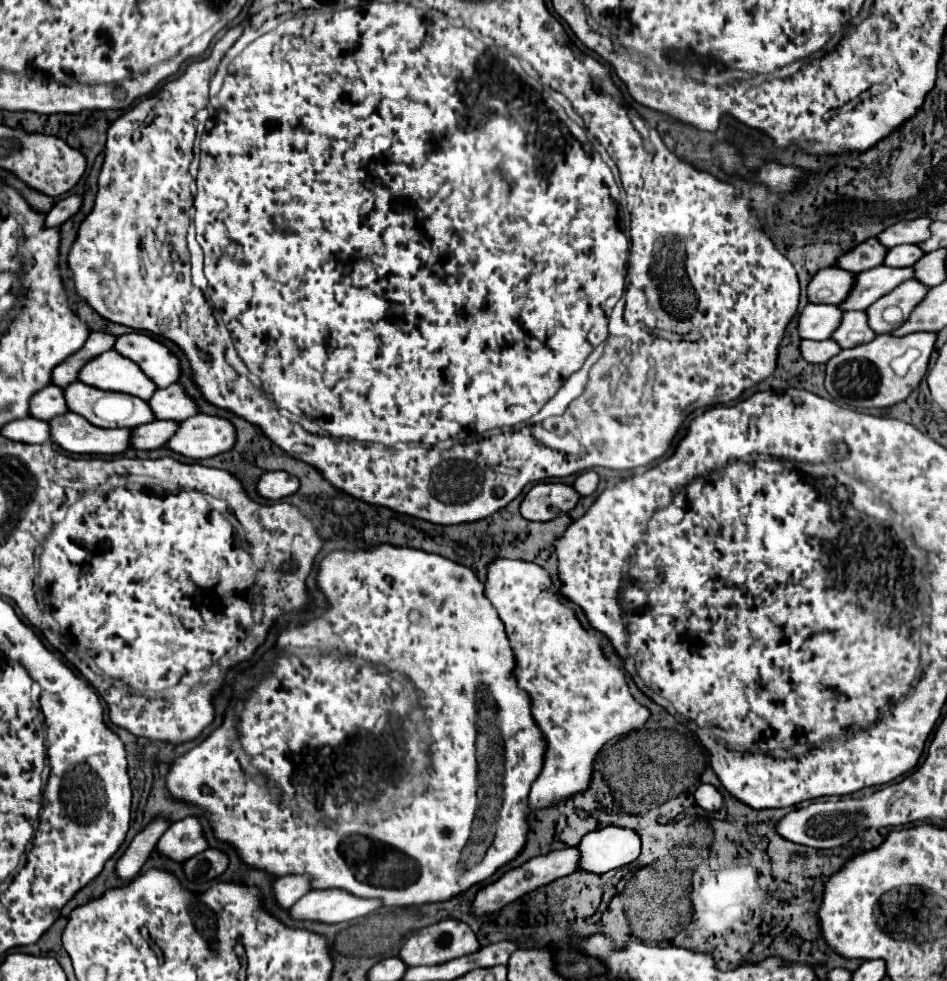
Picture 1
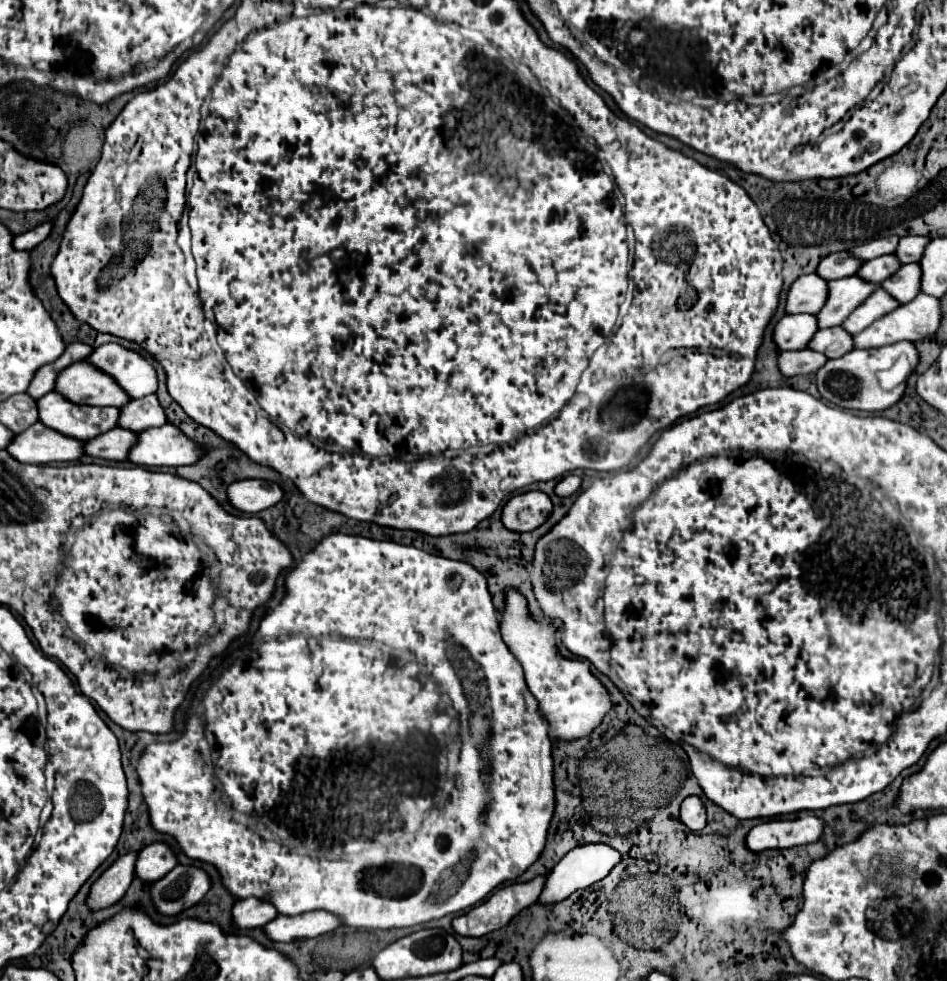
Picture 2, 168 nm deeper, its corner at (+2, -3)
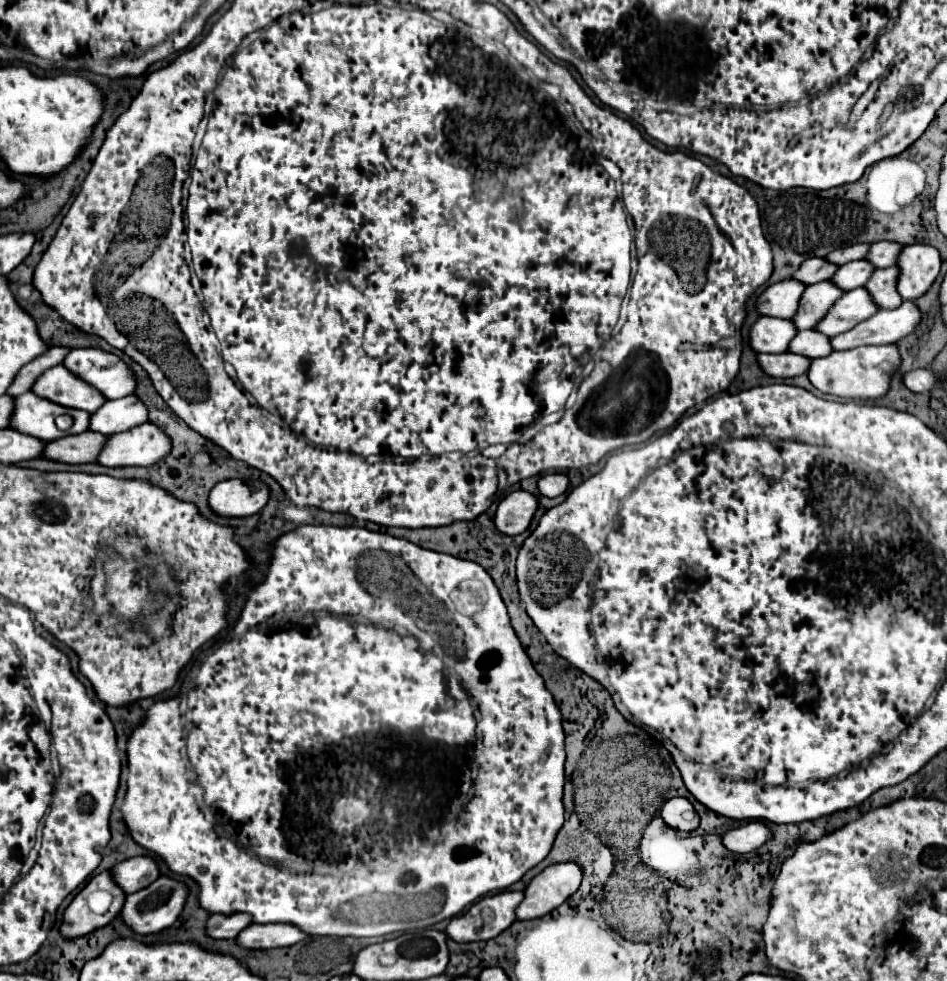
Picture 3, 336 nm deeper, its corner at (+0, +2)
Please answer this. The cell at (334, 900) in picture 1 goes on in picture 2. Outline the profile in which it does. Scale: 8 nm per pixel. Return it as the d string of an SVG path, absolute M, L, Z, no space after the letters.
M311 911L309 915L295 915L295 917L275 917L271 923L263 927L263 933L275 943L289 943L289 941L305 941L319 937L337 929L341 923L333 919L333 915L325 911Z

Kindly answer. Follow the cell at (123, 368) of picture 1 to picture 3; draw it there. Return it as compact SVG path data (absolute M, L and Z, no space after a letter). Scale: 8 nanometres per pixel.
M63 364L53 366L43 376L39 376L33 386L33 392L61 406L79 408L87 412L99 410L99 406L103 406L105 402L99 390L87 386L87 382L83 382L81 378L75 378L75 374L71 374L71 370L67 370Z

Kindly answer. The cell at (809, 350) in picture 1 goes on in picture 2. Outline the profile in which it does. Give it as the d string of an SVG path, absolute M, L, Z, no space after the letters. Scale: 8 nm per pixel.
M801 349L801 351L785 351L785 353L779 353L777 367L779 367L781 375L795 377L795 375L815 373L819 367L825 365L825 361L827 361L825 355L821 355L817 351Z

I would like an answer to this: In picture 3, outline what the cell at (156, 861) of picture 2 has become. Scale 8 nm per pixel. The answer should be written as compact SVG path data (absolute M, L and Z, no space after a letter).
M135 856L113 866L113 874L125 894L131 894L159 878L159 864L151 856Z

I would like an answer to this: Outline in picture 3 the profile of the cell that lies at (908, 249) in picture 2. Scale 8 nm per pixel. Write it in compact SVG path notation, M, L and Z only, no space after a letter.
M877 242L877 244L871 244L867 260L871 260L875 264L875 268L893 266L893 264L897 264L899 250L903 250L903 244L897 244L897 242Z

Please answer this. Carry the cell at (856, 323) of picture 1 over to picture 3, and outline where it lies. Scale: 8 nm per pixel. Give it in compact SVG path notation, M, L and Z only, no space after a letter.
M803 330L791 340L789 352L803 354L809 358L823 358L833 352L831 338L827 338L825 334L819 334L817 330Z

